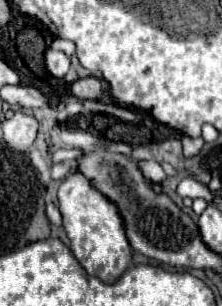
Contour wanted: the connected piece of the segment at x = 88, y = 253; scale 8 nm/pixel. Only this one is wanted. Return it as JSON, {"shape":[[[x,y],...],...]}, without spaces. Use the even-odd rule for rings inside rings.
{"shape":[[[75,171],[59,187],[59,211],[75,259],[85,267],[89,275],[105,283],[115,281],[131,263],[131,247],[125,237],[123,221],[117,213],[117,207],[99,191],[95,191],[81,173]]]}

